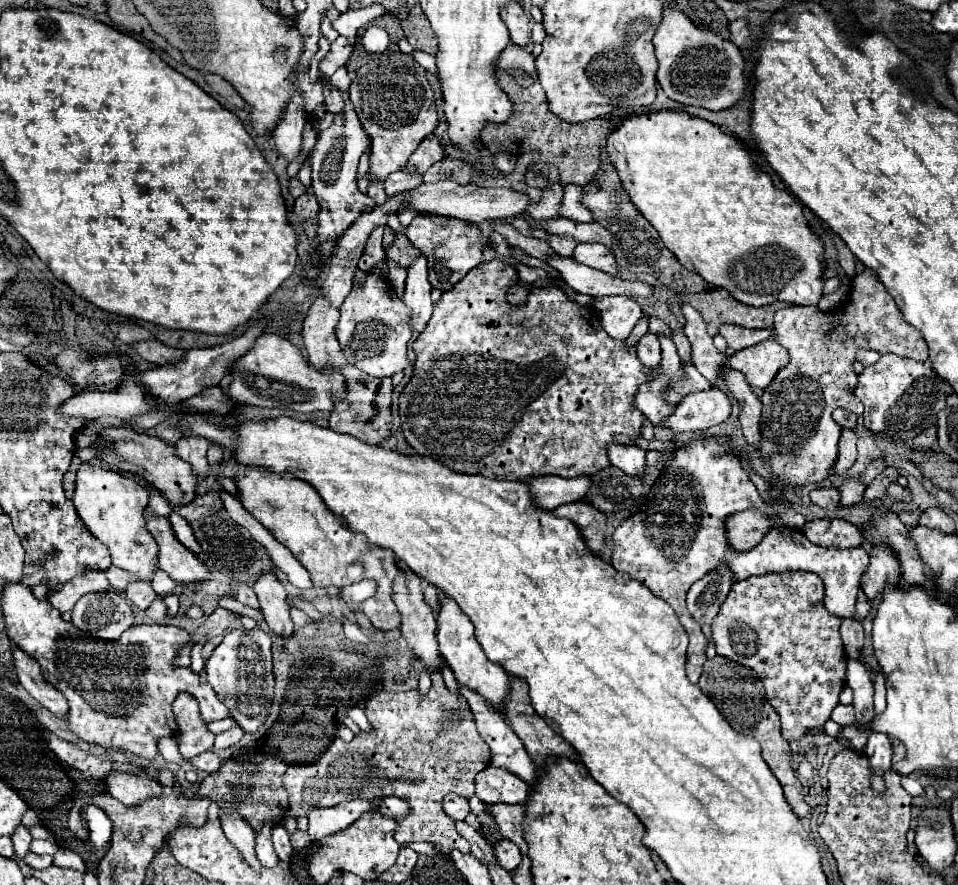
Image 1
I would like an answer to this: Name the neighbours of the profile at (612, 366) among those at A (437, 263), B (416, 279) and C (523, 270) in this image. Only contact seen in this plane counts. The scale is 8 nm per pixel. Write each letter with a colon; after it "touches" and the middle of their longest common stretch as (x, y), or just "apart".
A: touches (462, 278)
B: touches (430, 318)
C: touches (517, 274)

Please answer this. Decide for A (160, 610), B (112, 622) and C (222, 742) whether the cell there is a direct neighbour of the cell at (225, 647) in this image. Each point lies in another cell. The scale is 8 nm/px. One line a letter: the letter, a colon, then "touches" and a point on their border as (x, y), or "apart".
A: apart
B: apart
C: touches (240, 727)

